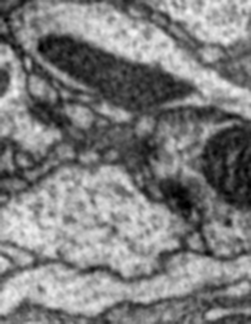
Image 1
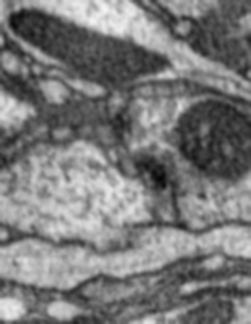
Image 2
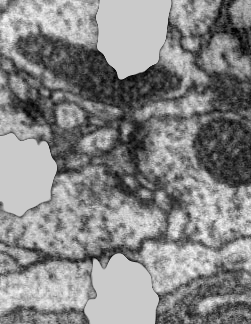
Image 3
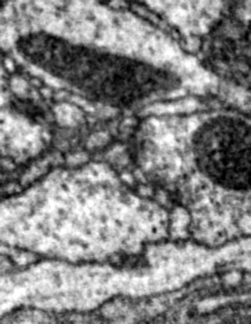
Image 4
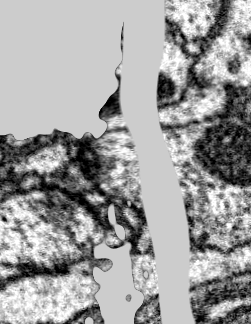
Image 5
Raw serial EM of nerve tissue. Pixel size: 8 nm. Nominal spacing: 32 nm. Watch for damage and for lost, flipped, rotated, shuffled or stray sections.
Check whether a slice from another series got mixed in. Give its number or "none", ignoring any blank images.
none

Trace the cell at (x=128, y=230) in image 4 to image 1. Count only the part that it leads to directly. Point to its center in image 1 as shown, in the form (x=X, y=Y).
(x=96, y=217)

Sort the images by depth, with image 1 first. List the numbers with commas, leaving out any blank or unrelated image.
1, 2, 4, 3, 5

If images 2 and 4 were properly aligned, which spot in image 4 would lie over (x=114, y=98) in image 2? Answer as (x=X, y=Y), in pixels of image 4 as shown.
(x=126, y=118)

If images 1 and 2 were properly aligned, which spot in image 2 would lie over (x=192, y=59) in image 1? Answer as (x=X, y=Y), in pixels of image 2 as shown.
(x=165, y=32)

